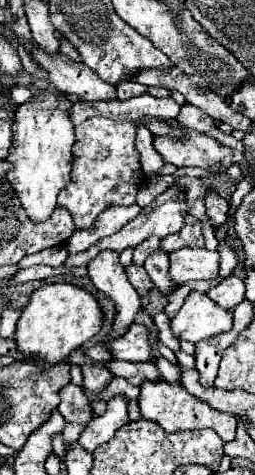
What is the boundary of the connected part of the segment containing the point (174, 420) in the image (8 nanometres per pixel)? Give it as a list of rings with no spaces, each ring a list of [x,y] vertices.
[[[146,381],[140,385],[140,411],[144,419],[160,423],[160,427],[168,433],[176,431],[194,431],[194,429],[214,429],[222,441],[232,441],[236,435],[236,419],[230,413],[222,413],[200,401],[198,397],[184,391],[184,387],[170,385],[166,381]]]

